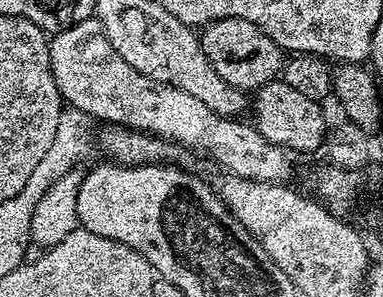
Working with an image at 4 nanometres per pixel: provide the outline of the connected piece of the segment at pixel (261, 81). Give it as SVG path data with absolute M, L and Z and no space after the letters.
M225 18L224 20L210 22L201 31L200 41L208 64L212 64L212 68L216 68L216 76L220 76L220 80L224 80L226 85L237 90L257 92L261 86L275 81L282 73L284 65L284 51L282 47L276 45L261 28L248 20Z

